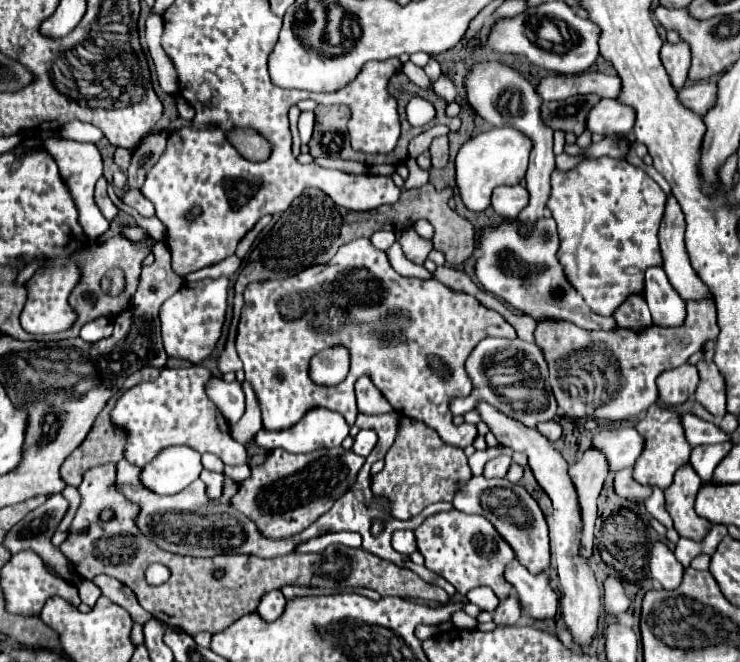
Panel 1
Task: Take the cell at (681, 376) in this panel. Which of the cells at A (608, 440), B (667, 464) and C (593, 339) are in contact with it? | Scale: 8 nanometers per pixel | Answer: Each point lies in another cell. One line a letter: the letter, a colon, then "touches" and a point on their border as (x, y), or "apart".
A: apart
B: touches (664, 405)
C: touches (660, 374)

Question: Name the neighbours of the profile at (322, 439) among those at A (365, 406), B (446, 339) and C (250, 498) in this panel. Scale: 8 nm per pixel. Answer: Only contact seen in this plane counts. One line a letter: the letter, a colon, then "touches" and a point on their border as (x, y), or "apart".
A: apart
B: touches (308, 412)
C: touches (304, 452)

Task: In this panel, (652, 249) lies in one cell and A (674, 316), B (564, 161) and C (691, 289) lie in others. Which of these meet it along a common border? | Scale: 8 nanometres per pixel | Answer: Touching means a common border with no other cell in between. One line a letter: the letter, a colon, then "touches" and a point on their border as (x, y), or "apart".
A: touches (644, 276)
B: touches (570, 168)
C: touches (658, 232)

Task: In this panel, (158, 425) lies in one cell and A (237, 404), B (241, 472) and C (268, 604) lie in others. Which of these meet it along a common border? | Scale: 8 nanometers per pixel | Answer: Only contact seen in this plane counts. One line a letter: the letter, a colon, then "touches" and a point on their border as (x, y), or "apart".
A: touches (215, 403)
B: touches (235, 465)
C: apart

